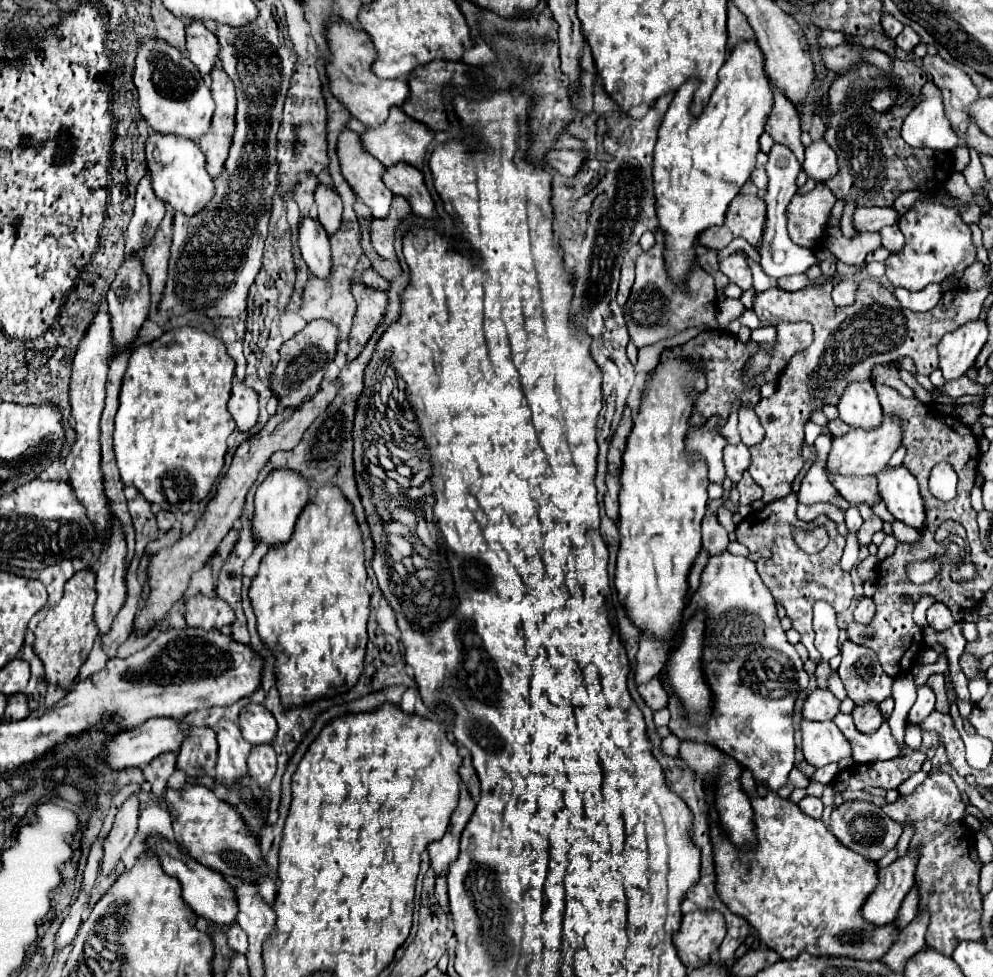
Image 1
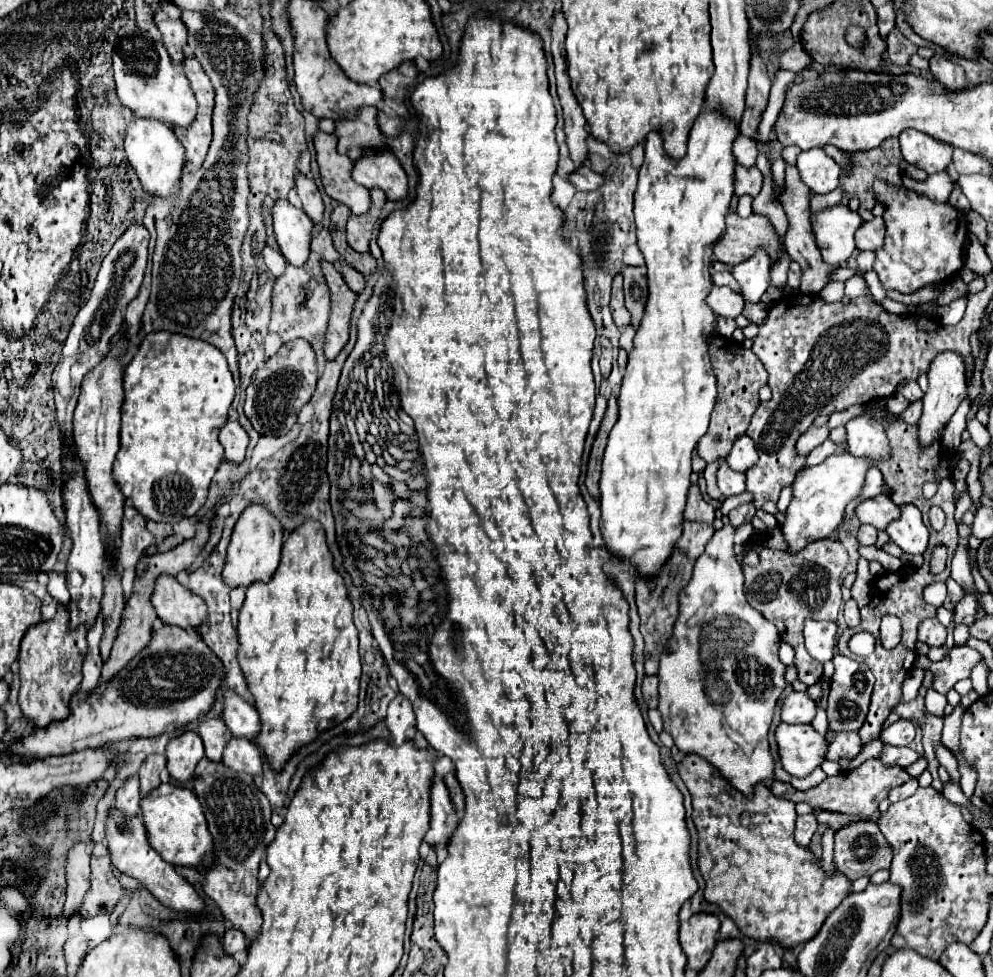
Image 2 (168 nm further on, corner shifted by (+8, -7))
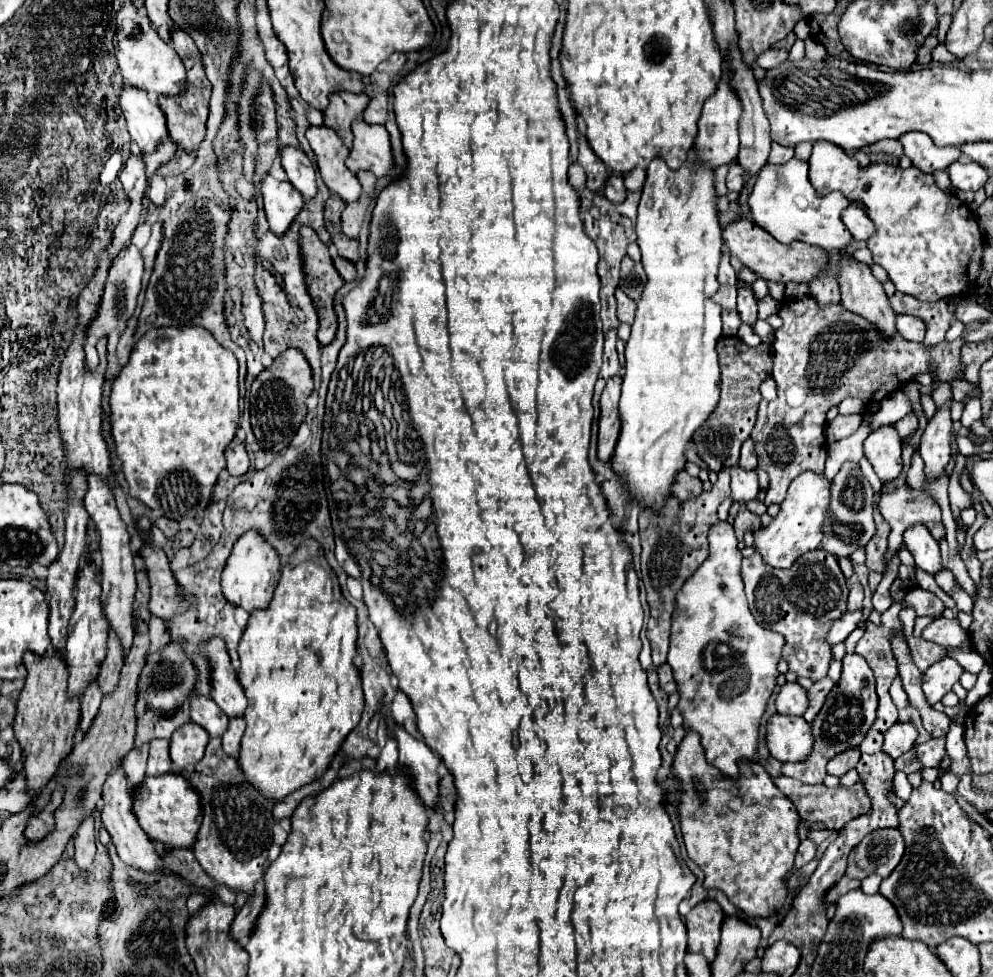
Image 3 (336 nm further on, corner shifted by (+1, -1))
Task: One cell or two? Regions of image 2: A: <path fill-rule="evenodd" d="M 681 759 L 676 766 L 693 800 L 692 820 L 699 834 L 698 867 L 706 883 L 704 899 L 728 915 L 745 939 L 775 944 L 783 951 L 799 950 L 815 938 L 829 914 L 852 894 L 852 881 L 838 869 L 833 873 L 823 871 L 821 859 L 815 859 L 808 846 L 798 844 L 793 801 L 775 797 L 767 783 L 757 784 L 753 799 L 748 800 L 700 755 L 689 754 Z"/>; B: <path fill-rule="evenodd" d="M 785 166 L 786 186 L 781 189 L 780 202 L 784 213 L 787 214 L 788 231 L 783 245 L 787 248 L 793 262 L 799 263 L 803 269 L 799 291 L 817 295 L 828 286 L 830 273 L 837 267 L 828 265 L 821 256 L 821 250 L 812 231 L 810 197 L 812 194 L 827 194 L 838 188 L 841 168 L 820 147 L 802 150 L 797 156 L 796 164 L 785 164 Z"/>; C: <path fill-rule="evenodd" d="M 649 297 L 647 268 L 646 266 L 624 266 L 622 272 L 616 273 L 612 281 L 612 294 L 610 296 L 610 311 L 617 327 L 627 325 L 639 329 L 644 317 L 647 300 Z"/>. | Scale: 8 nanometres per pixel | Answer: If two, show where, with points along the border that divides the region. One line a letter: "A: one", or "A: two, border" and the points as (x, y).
A: one
B: two, border (796, 164), (795, 166), (802, 182), (812, 193)
C: two, border (622, 272), (623, 304), (629, 314), (630, 323)

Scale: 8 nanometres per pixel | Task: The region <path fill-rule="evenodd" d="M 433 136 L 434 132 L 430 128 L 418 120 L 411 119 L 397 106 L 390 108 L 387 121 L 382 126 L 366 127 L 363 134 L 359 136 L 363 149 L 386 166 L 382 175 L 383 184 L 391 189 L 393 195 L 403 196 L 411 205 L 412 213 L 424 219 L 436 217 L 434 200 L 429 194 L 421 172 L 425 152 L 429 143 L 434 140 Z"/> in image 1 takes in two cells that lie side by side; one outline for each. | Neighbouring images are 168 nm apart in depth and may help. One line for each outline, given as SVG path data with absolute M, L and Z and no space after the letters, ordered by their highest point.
M392 106L388 113L387 121L382 126L366 127L363 134L359 136L363 149L374 158L379 160L383 166L398 165L399 162L407 162L417 169L424 165L425 152L429 143L434 140L434 132L424 126L418 120L411 119L400 107Z
M399 162L398 165L385 167L382 179L393 195L403 196L409 202L412 213L424 219L436 217L434 200L425 185L421 169Z

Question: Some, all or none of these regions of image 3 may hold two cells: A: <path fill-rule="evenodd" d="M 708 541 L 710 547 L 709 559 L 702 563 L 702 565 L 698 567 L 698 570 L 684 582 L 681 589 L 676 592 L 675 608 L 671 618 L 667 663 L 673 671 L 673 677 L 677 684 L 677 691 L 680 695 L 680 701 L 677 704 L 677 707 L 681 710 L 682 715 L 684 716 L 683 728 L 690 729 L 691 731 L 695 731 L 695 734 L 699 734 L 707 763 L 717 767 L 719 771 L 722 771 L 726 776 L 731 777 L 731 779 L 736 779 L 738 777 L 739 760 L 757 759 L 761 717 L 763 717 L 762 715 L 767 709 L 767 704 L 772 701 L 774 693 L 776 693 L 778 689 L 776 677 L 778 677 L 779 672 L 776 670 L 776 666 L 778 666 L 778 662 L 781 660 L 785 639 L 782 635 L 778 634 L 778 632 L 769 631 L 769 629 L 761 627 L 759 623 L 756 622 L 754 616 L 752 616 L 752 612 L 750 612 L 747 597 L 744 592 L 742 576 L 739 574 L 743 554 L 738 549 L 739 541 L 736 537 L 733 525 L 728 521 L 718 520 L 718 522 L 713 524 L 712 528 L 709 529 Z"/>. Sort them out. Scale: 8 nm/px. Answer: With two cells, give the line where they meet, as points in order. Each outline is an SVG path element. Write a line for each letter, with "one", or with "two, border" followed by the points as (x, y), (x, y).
A: one

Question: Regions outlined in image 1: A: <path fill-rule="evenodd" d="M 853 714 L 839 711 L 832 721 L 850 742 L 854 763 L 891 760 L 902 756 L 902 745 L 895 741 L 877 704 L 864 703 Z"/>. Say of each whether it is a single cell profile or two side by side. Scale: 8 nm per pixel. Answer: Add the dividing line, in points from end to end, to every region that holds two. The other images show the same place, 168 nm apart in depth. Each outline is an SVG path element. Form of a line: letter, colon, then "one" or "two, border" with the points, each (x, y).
A: two, border (852, 714), (854, 727), (862, 733), (875, 731), (883, 720)

